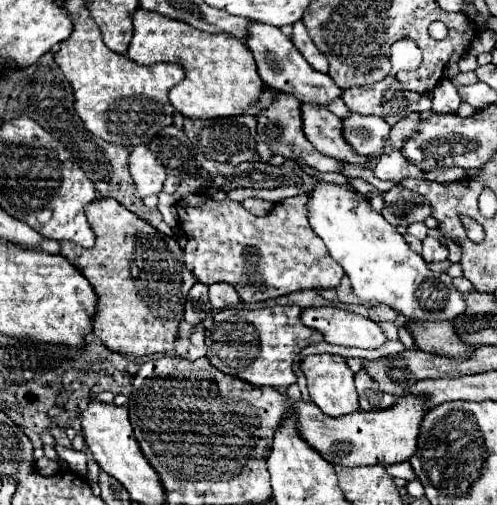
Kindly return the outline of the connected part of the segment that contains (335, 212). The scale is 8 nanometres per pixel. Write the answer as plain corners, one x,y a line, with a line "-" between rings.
319,180
319,184
309,192
307,202
307,218
315,234
327,244
331,258
335,258
343,268
345,274
351,278
353,290
361,300
377,300
387,306
391,306
395,312
401,312
407,318
419,318
419,320
455,320
463,310
455,310
455,306
461,302
463,296
453,286
451,278
441,272
433,272
427,268
427,262
419,254
415,254
403,236
387,224
387,220
375,212
369,204
369,198
353,190
349,184
335,184

